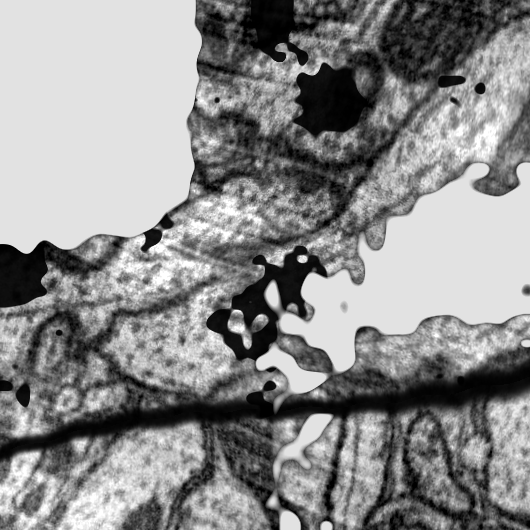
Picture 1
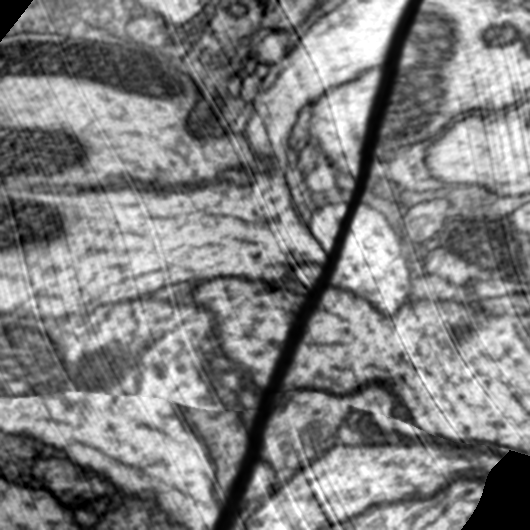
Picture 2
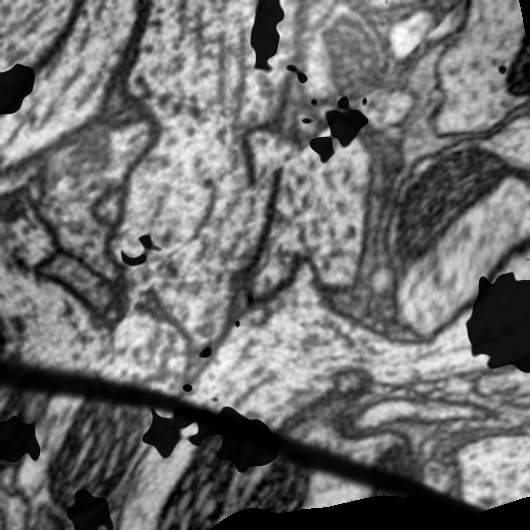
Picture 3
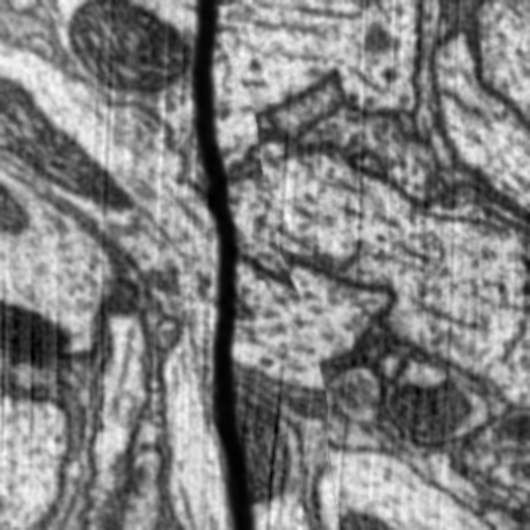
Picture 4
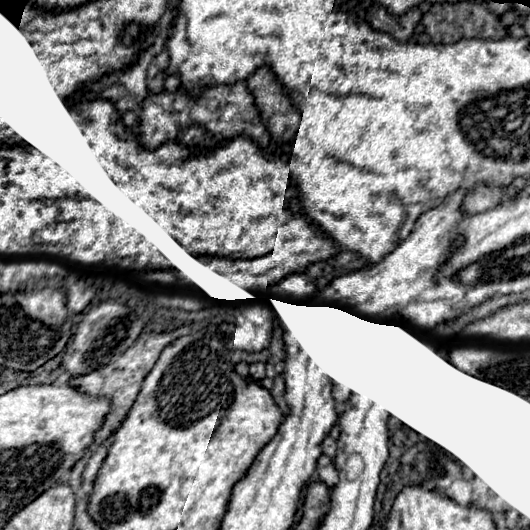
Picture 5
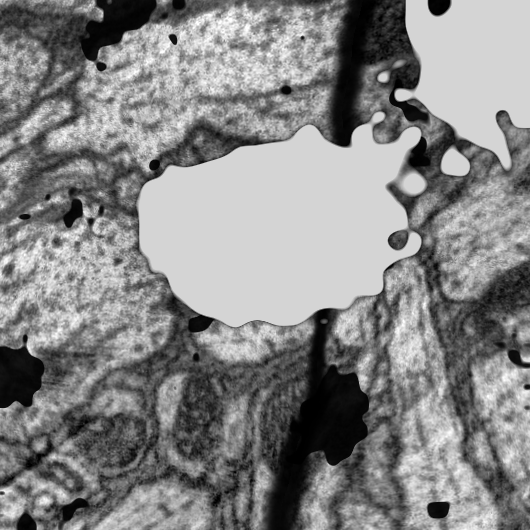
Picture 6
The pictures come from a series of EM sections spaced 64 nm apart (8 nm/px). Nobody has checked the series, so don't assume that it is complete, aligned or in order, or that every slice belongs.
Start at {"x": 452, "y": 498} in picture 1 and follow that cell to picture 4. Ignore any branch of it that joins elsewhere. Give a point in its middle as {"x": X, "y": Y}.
{"x": 143, "y": 505}

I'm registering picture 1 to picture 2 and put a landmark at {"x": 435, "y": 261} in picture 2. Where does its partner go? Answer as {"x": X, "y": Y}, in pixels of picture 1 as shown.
{"x": 114, "y": 395}

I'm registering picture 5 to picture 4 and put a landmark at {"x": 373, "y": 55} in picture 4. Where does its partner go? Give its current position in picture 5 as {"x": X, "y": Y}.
{"x": 233, "y": 19}

